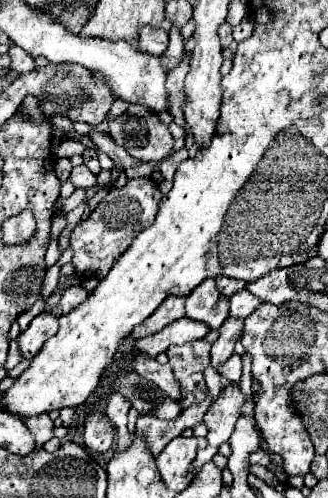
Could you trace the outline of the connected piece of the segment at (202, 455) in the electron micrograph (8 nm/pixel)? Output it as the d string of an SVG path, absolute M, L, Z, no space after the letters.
M228 386L208 408L204 414L204 424L208 426L208 446L204 450L198 450L192 472L200 472L200 468L212 460L212 456L218 452L218 446L230 438L234 432L234 424L240 418L240 406L244 404L244 396L238 386Z

